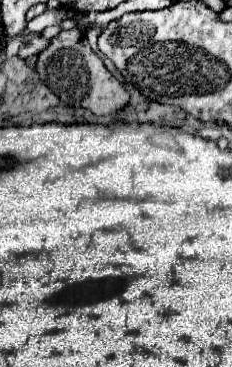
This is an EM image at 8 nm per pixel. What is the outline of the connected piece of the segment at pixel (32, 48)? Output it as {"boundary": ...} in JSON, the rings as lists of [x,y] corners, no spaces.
{"boundary":[[[32,37],[28,43],[24,43],[24,47],[20,49],[20,57],[32,57],[32,55],[40,55],[46,47],[50,45],[50,39],[46,37]]]}

